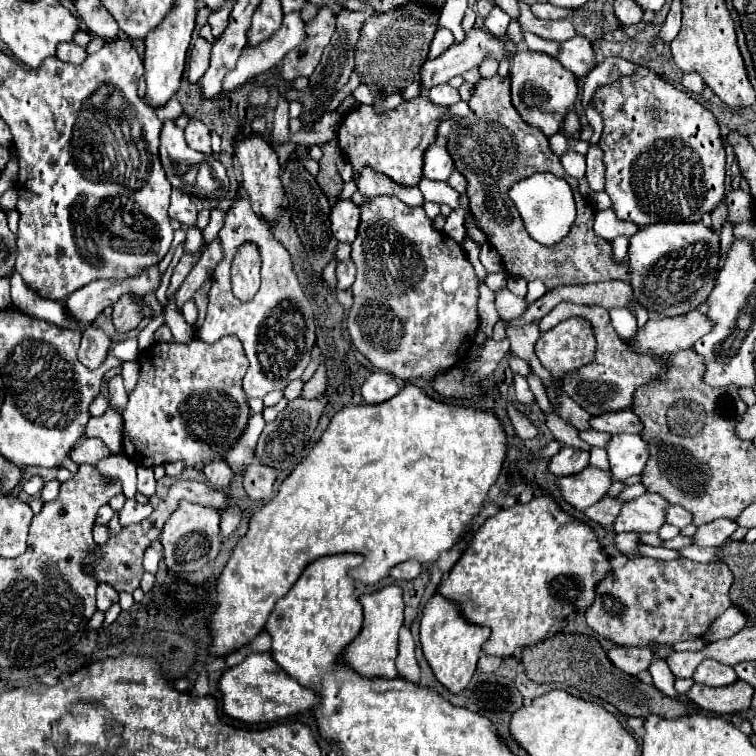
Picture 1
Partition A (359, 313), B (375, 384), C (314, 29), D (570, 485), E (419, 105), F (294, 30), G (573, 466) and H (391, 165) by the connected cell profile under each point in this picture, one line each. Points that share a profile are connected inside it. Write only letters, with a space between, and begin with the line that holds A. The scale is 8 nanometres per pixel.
A
B
C
D
E H
F
G

